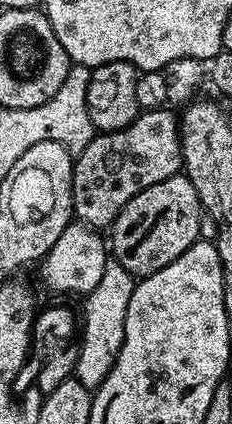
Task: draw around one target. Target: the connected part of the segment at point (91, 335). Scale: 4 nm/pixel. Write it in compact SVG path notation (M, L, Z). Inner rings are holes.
M110 263L103 271L102 277L99 278L95 291L91 291L84 298L85 317L83 313L83 324L79 329L79 348L75 376L78 381L83 382L91 391L96 390L97 386L103 383L103 379L109 374L111 367L115 363L117 352L121 350L123 335L125 334L125 320L127 319L127 303L131 303L134 284L134 276L128 273L123 266L118 263Z

